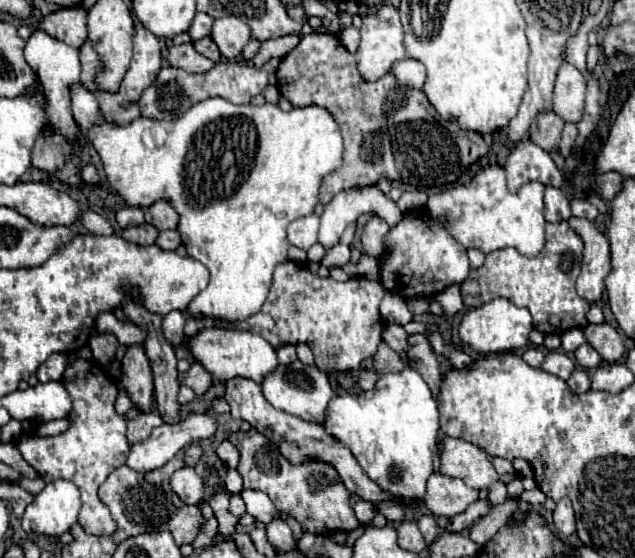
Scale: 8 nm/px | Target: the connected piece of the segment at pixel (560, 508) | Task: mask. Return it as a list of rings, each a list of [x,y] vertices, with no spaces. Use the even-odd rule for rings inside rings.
[[[562,498],[554,510],[554,528],[560,536],[570,536],[576,532],[574,526],[574,512],[568,498]]]

